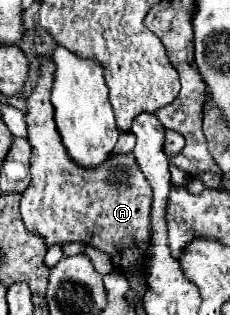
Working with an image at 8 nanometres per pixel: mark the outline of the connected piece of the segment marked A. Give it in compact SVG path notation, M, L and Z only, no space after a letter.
M41 62L41 80L35 92L29 96L29 112L25 116L29 126L29 144L33 148L31 154L31 184L23 192L21 200L21 216L27 224L29 232L37 232L45 238L45 244L67 244L67 242L83 242L93 246L111 256L113 266L119 272L137 272L145 274L149 248L151 248L151 202L153 202L153 188L145 174L141 172L139 164L135 162L133 152L129 154L111 154L105 162L97 168L83 168L65 150L65 144L55 128L53 106L51 106L51 76L53 76L53 62Z

